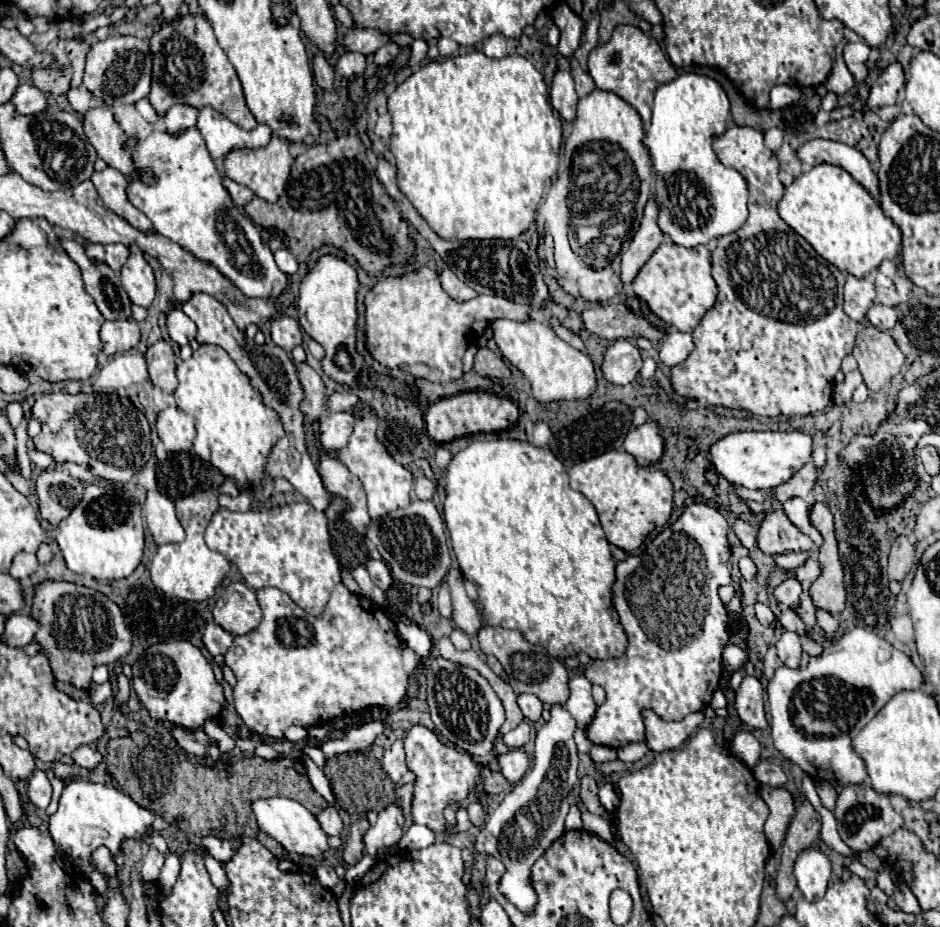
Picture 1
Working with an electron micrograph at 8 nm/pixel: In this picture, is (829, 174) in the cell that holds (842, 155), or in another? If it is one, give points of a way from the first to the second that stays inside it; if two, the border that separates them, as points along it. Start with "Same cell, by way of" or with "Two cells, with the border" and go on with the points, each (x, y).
Two cells, with the border (808, 167), (820, 165), (820, 163), (829, 163), (830, 165), (842, 167), (878, 199)

